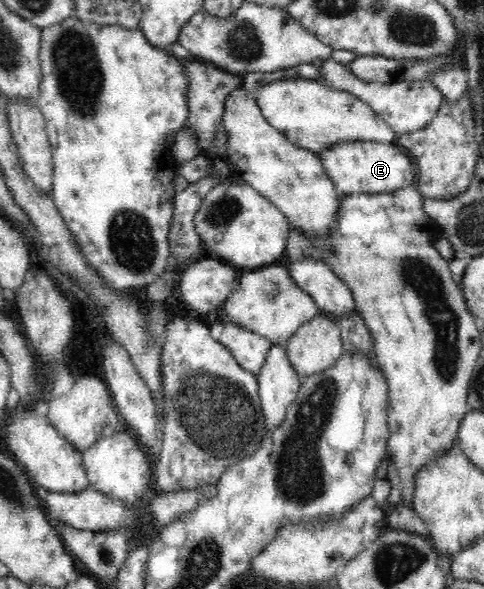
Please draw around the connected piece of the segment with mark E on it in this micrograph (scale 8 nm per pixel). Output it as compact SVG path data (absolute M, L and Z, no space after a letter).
M338 141L334 146L320 151L317 155L322 161L326 174L335 183L338 194L394 192L399 188L417 184L415 163L400 146L393 142L382 144L372 141Z

